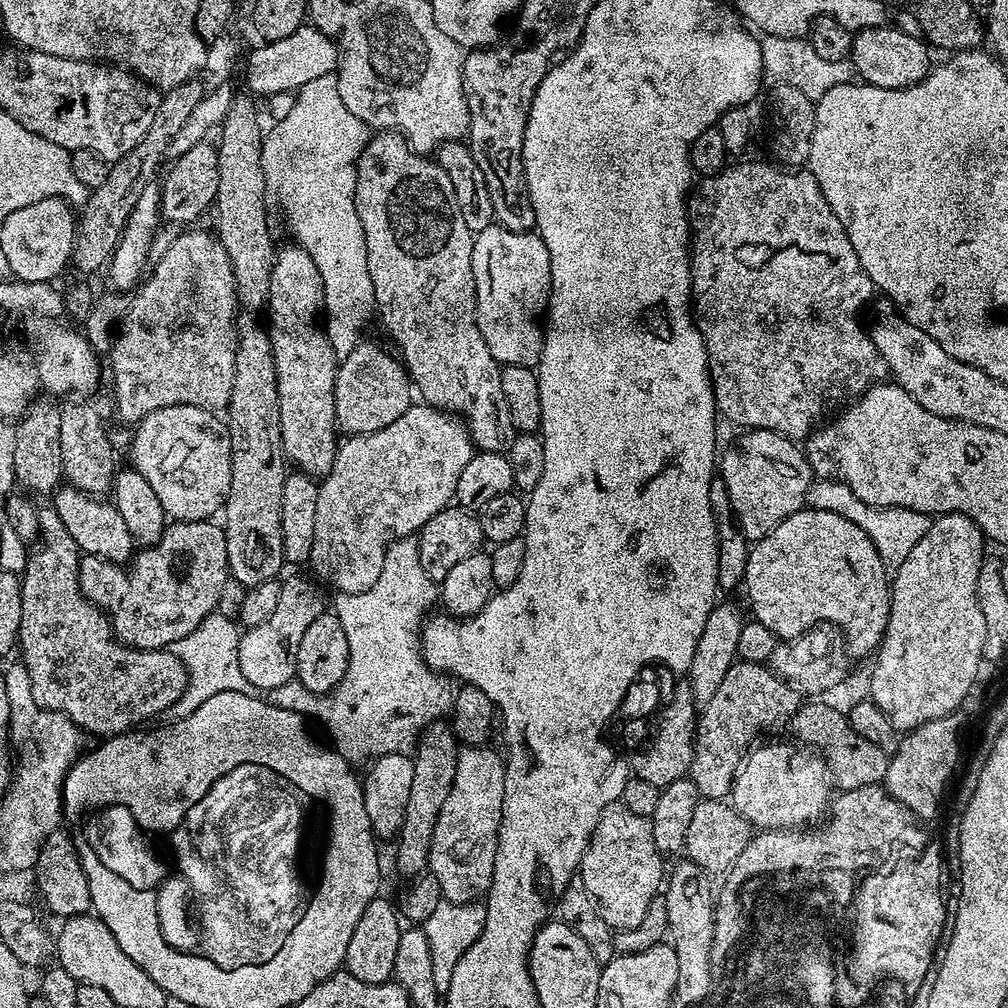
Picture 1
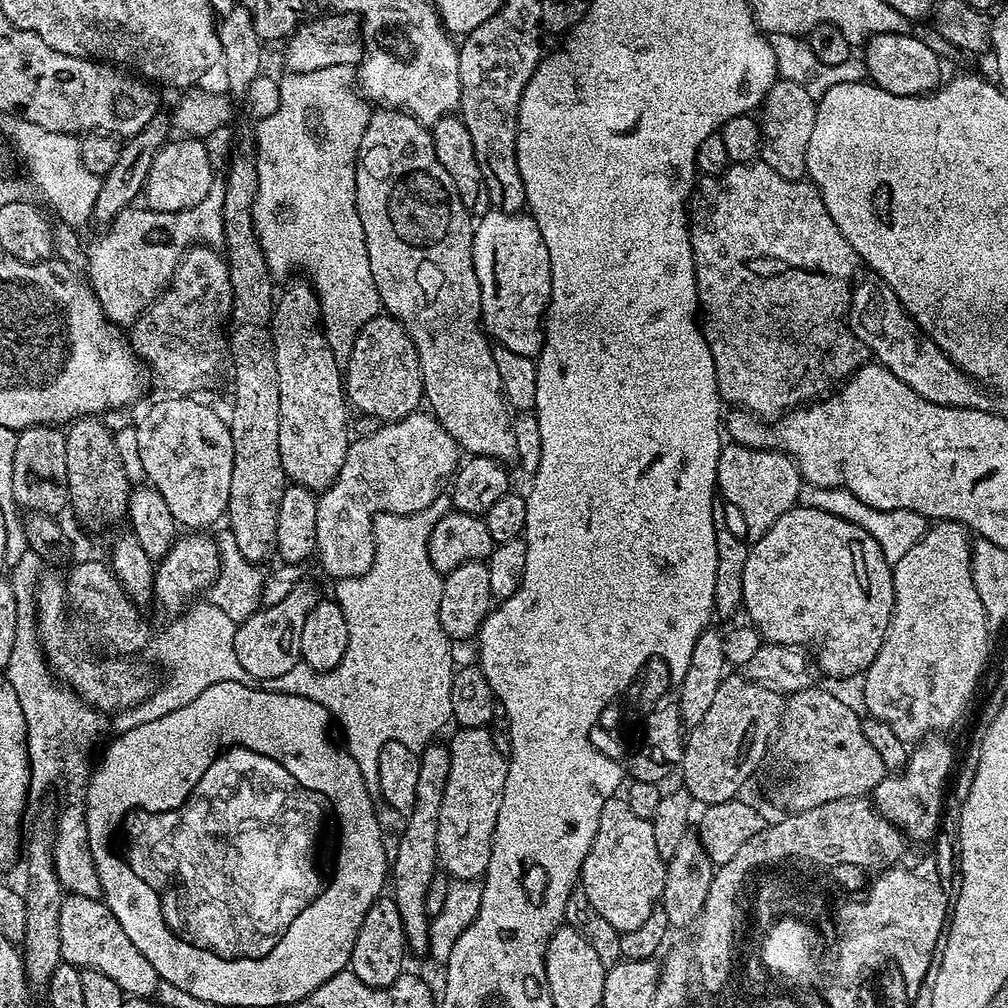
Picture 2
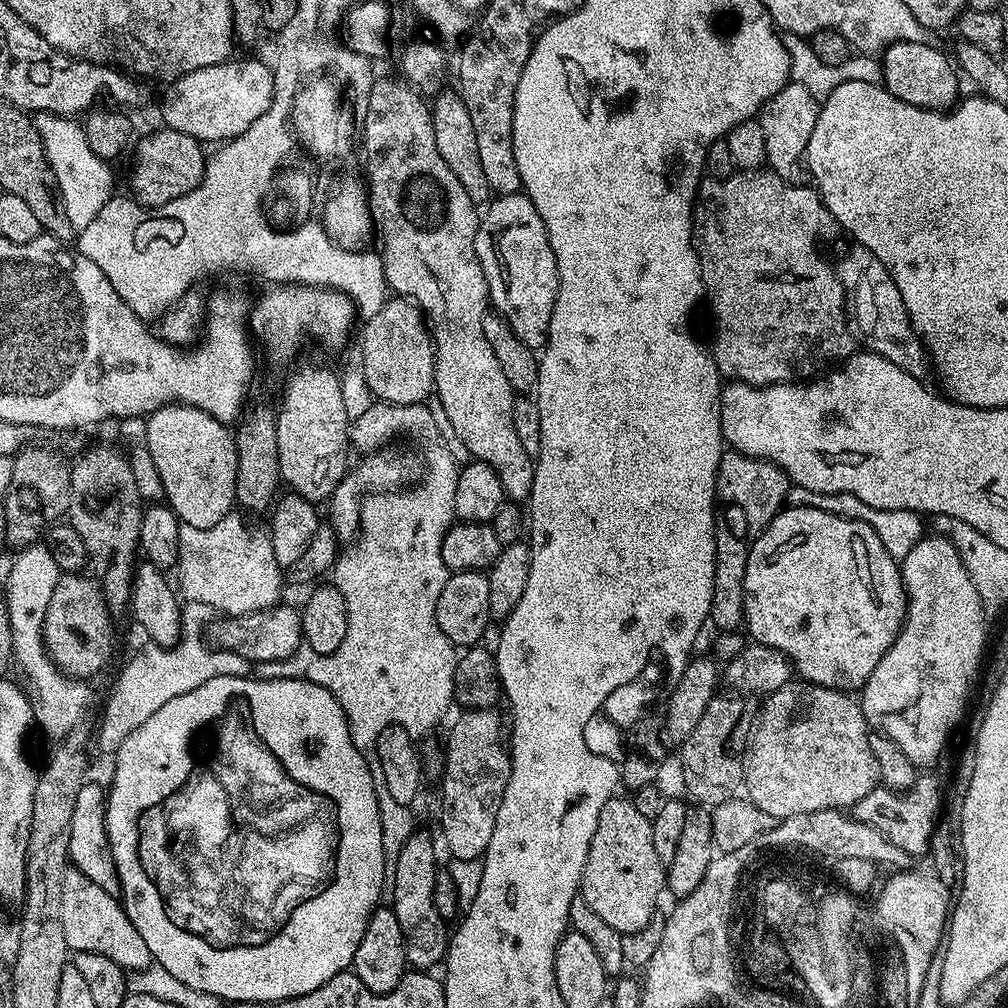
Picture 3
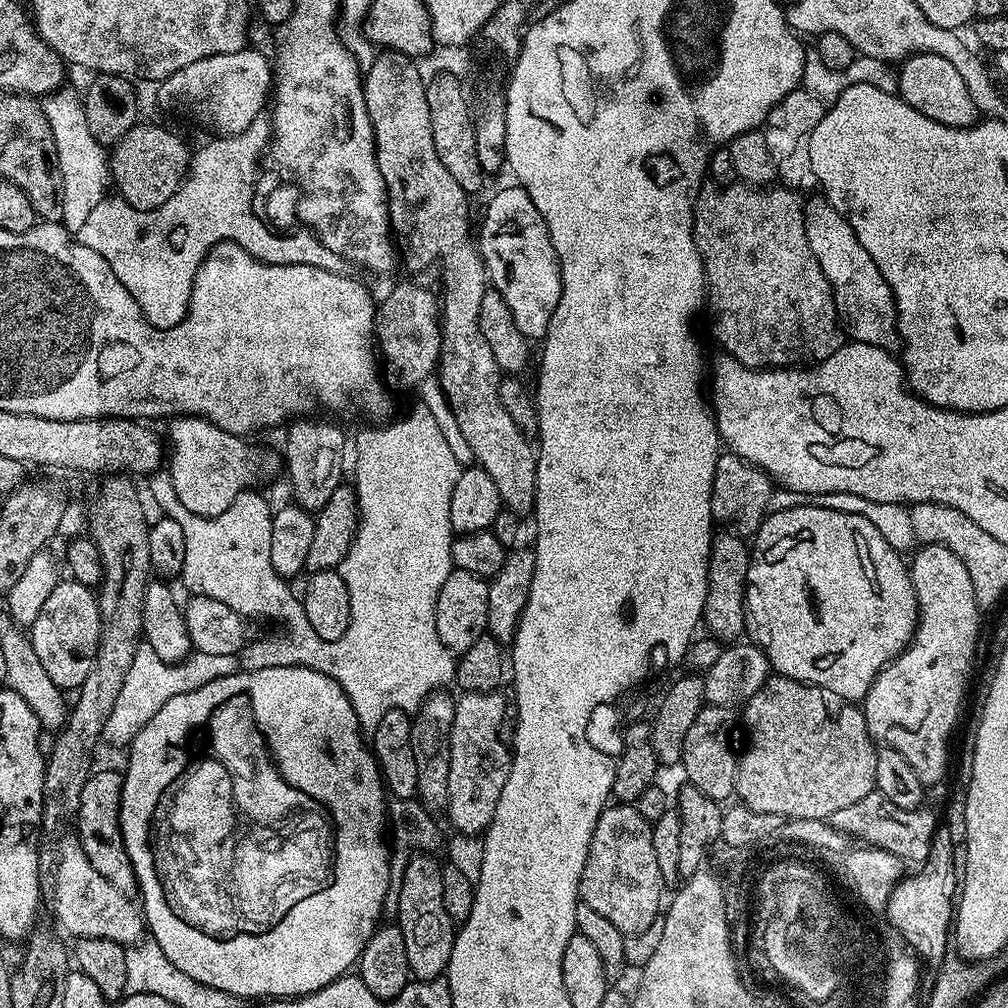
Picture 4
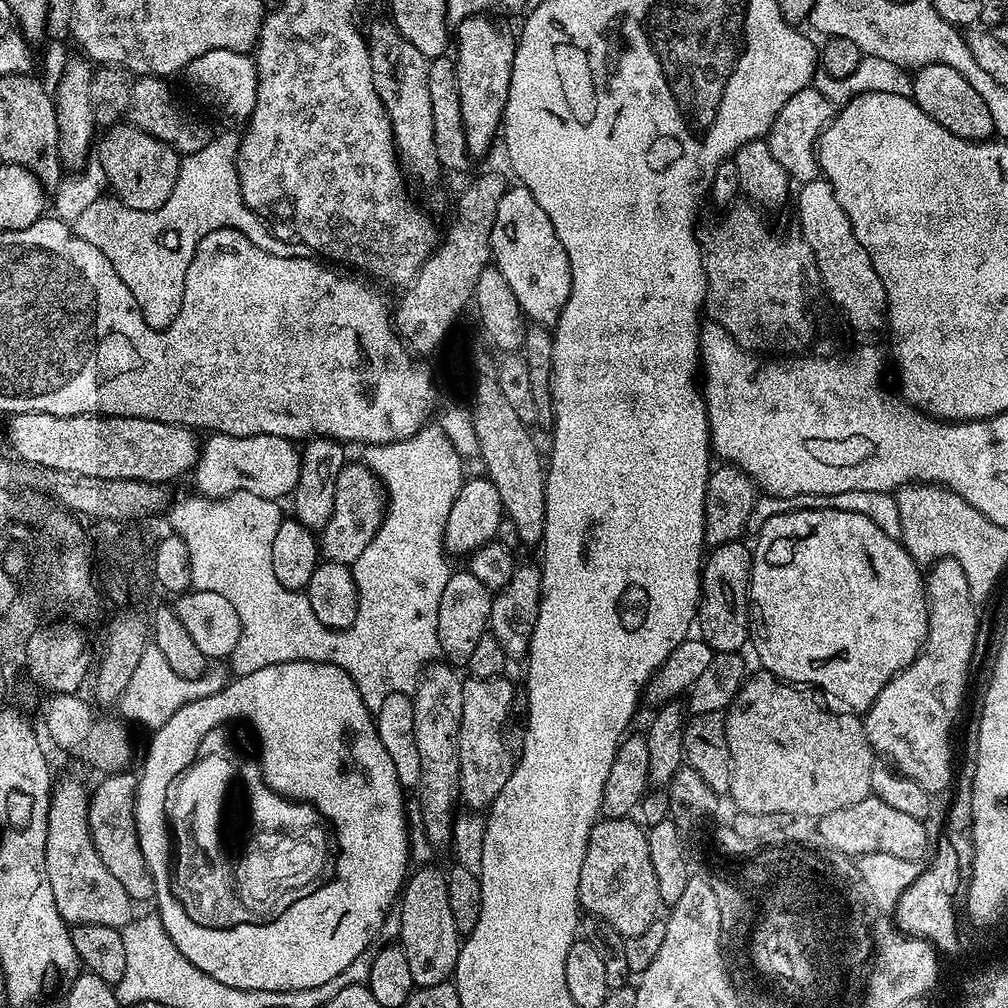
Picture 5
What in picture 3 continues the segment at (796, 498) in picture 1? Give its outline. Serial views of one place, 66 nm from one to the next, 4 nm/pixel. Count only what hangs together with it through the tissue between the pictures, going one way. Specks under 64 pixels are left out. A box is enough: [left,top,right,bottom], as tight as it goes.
[716,450,790,534]

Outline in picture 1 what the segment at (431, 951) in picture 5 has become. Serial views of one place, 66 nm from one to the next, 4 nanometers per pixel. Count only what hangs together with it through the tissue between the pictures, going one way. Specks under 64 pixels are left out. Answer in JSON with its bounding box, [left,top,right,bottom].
[394,719,461,878]

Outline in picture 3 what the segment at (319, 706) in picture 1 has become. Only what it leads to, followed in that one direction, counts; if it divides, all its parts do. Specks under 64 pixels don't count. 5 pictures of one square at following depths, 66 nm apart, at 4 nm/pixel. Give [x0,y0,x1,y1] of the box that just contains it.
[254,402,461,902]

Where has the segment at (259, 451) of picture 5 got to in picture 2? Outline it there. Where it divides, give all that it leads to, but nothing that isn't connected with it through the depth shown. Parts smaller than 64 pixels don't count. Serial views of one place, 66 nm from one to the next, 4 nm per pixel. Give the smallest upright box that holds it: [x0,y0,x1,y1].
[135,394,234,530]

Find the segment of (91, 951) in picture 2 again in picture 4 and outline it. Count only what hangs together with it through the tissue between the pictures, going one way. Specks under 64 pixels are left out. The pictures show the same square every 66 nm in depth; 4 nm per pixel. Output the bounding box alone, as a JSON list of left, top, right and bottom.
[52,839,146,946]

